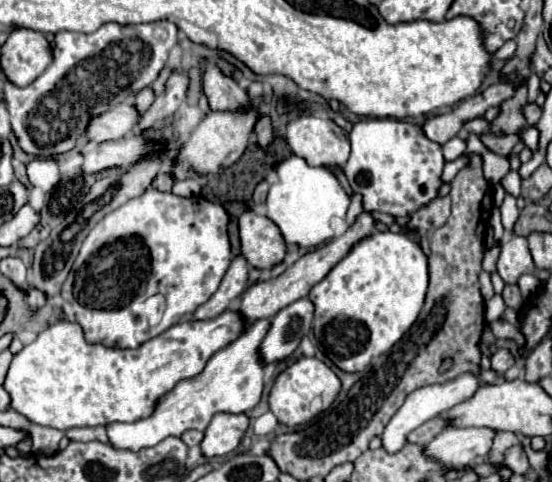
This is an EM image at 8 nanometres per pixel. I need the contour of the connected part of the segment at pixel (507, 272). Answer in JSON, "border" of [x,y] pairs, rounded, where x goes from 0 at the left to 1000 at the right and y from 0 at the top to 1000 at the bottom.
{"border":[[[929,490],[926,498],[911,502],[900,560],[915,589],[937,589],[940,573],[969,568],[969,548],[955,498],[947,490]]]}

